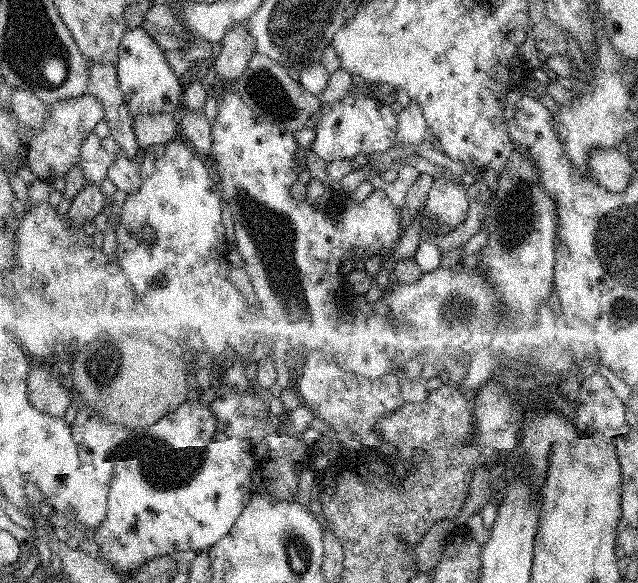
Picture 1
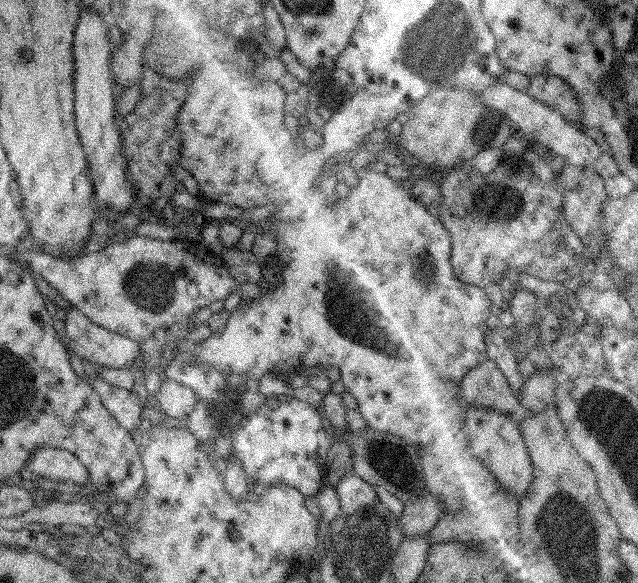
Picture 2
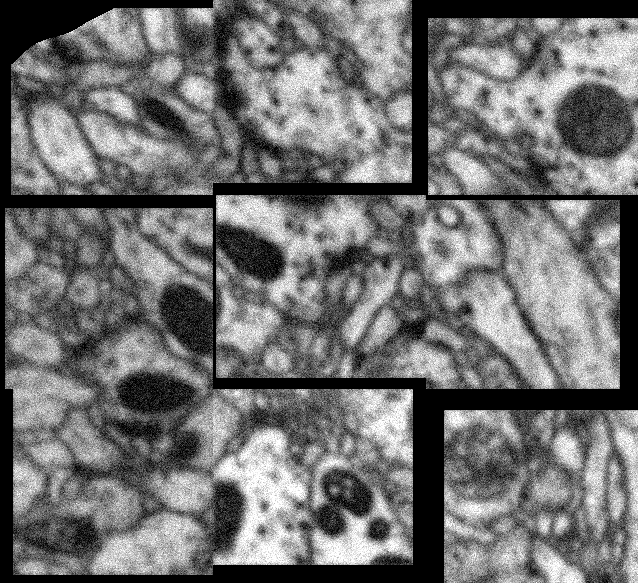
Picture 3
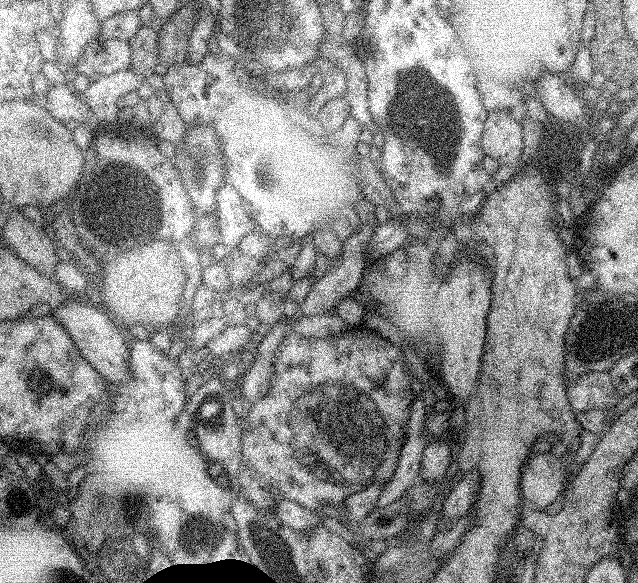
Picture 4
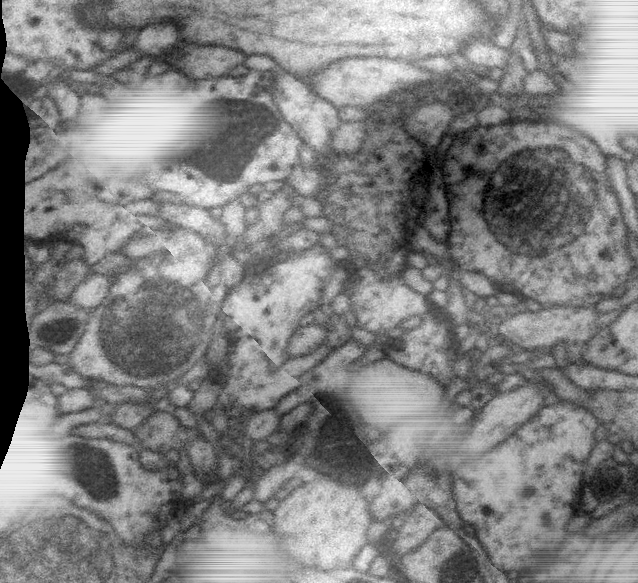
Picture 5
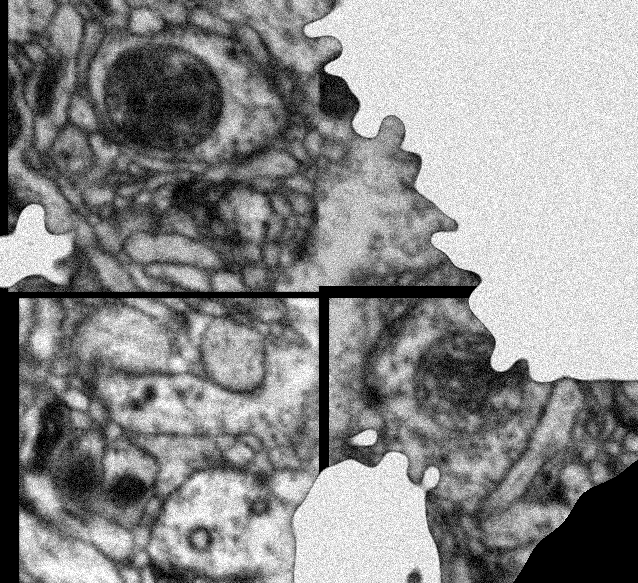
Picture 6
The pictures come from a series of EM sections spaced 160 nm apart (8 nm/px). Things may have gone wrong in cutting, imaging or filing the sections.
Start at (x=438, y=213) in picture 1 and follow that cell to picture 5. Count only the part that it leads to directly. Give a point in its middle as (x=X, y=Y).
(x=209, y=60)

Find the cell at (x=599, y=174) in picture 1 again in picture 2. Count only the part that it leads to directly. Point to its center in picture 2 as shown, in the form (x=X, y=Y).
(x=53, y=463)

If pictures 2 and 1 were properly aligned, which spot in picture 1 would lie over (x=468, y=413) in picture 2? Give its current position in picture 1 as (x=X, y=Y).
(x=169, y=93)

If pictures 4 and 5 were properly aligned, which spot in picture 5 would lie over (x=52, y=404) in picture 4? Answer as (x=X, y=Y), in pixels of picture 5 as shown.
(x=538, y=484)

